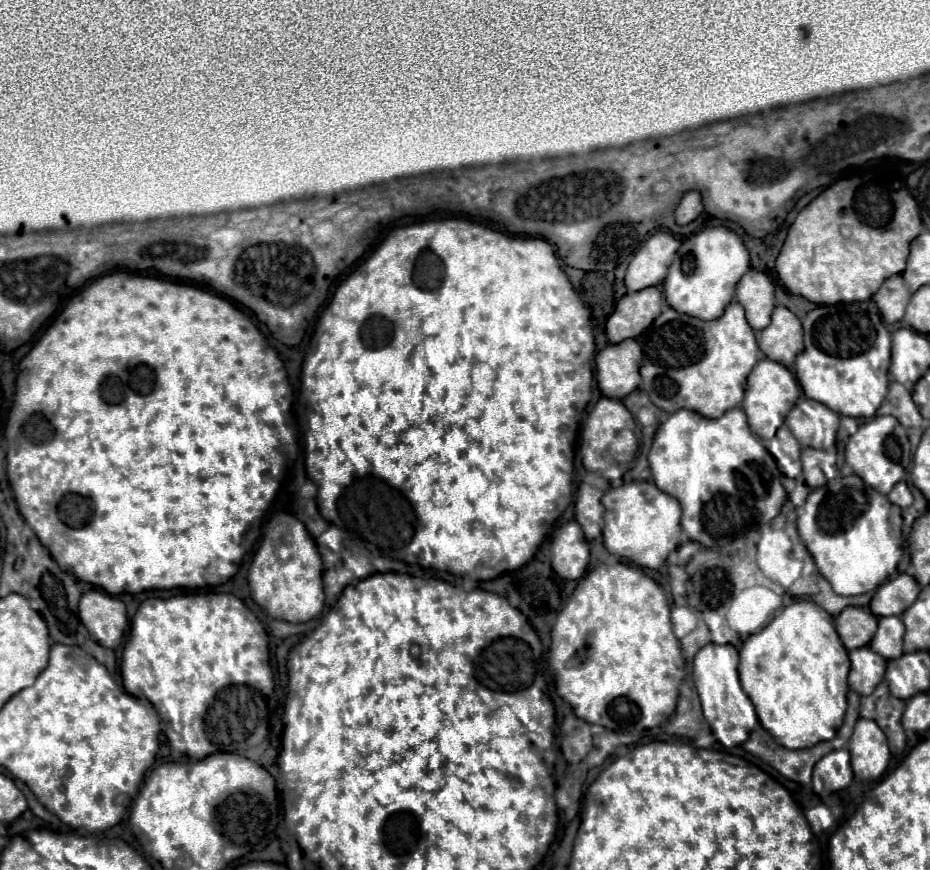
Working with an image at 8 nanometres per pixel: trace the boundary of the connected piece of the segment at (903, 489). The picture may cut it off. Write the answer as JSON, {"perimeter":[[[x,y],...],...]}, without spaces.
{"perimeter":[[[904,480],[898,482],[898,484],[892,488],[892,492],[888,494],[888,500],[890,500],[892,504],[900,506],[900,508],[908,508],[908,506],[912,504],[912,494],[910,494],[910,490],[908,490],[908,486],[906,486]]]}

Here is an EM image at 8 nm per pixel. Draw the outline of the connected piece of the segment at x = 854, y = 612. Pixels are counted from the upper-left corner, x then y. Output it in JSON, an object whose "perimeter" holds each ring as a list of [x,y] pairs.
{"perimeter":[[[856,606],[844,608],[834,620],[836,632],[840,634],[840,640],[848,650],[868,646],[876,632],[876,624],[878,618],[870,610]]]}

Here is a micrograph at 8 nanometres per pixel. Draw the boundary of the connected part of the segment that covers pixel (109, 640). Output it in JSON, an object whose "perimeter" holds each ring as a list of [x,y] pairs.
{"perimeter":[[[88,590],[80,598],[80,620],[90,638],[106,648],[116,648],[122,642],[128,624],[124,602],[102,590]]]}

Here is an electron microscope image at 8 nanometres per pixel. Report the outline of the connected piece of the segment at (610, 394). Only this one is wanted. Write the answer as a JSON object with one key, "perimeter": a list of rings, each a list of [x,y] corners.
{"perimeter":[[[636,340],[608,344],[596,356],[596,380],[606,398],[622,400],[640,386],[642,348]]]}

